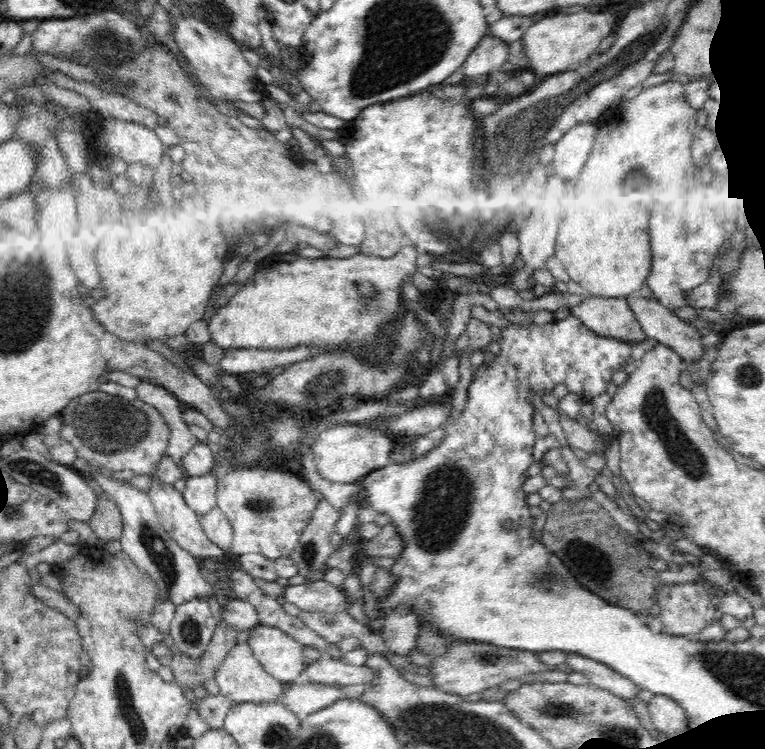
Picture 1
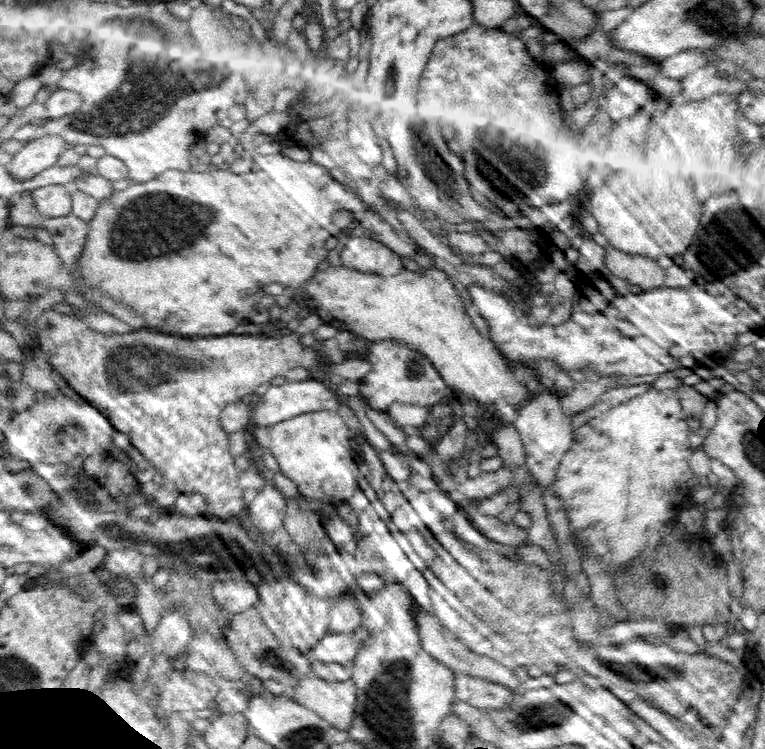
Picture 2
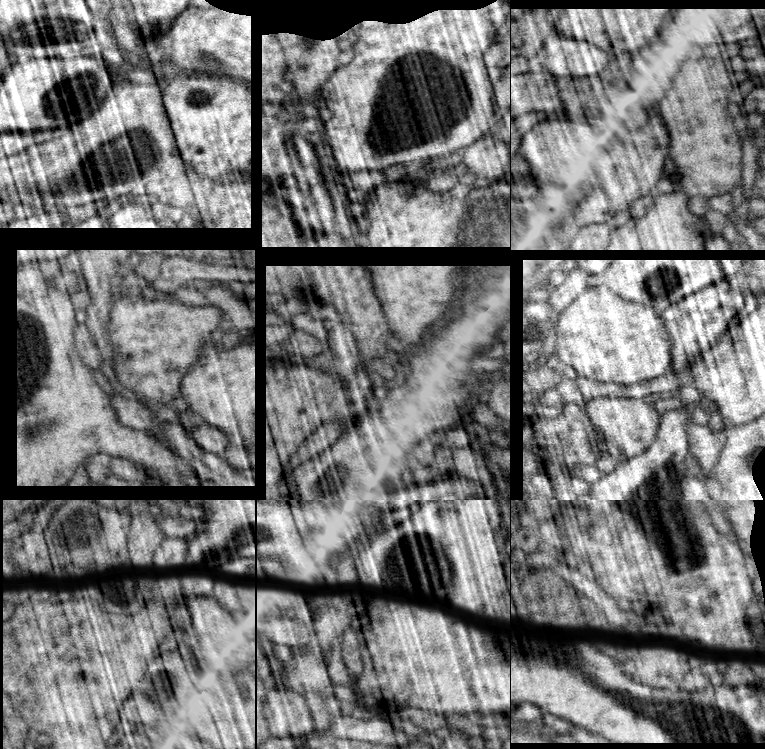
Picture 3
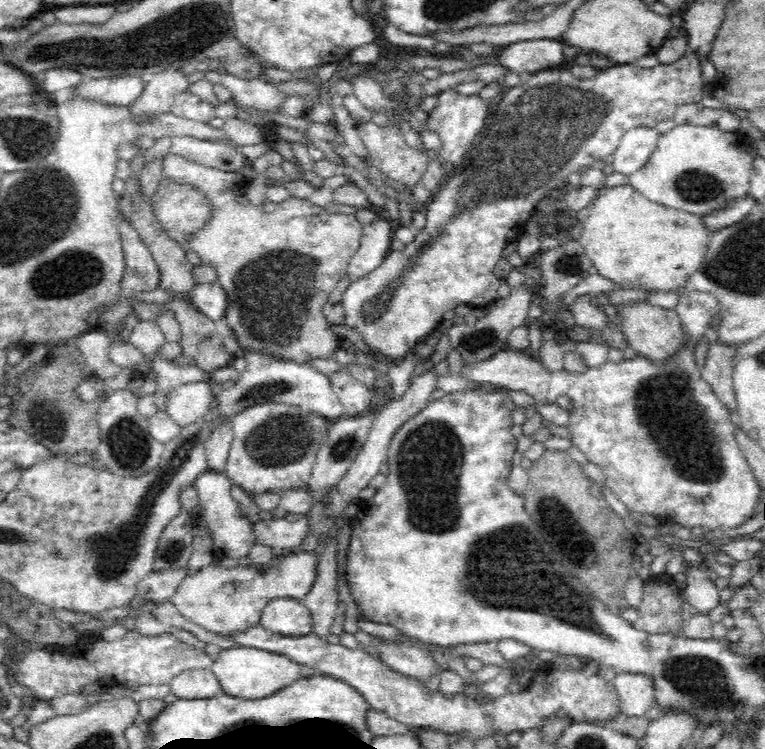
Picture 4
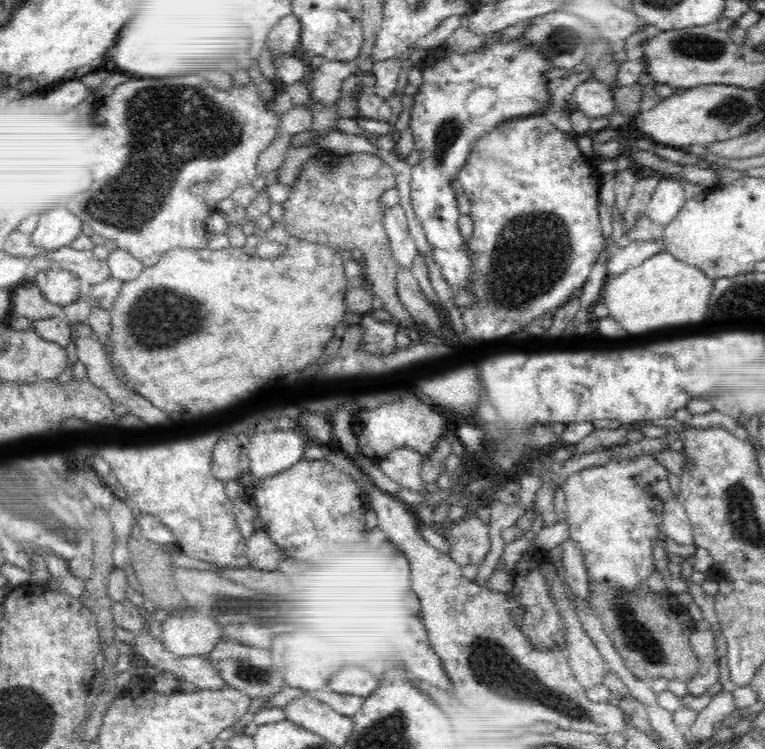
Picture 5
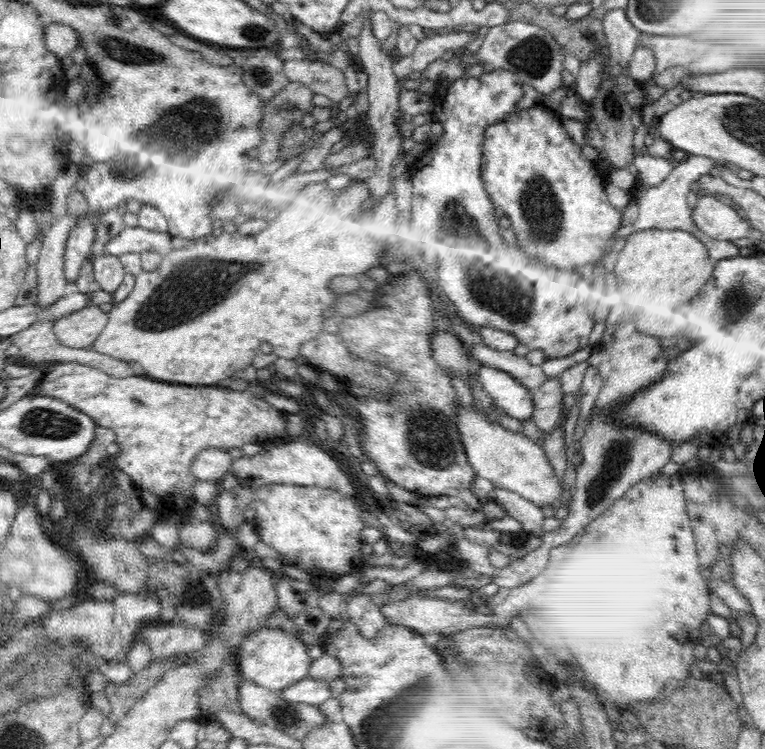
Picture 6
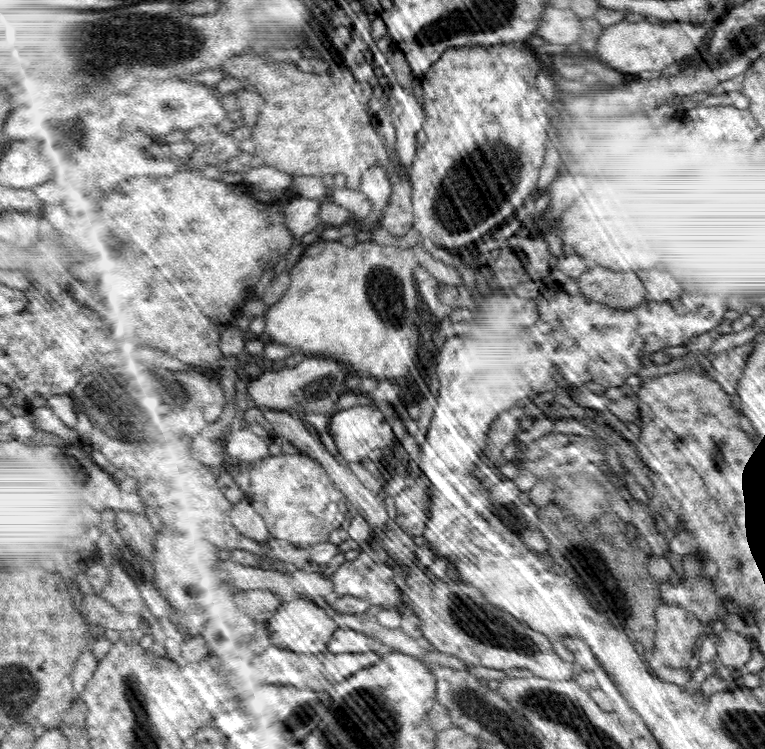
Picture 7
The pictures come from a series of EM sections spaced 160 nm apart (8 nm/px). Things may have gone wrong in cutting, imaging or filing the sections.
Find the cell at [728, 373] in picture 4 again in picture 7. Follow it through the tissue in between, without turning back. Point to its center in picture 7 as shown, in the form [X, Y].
[660, 286]

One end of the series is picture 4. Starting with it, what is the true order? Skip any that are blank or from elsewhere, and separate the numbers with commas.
4, 3, 1, 7, 5, 2, 6

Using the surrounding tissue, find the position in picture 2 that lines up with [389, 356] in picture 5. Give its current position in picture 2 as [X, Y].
[382, 261]

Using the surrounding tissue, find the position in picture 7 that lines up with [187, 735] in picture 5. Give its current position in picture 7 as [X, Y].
[181, 712]

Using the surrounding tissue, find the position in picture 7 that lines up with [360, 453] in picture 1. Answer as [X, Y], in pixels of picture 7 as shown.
[369, 438]

